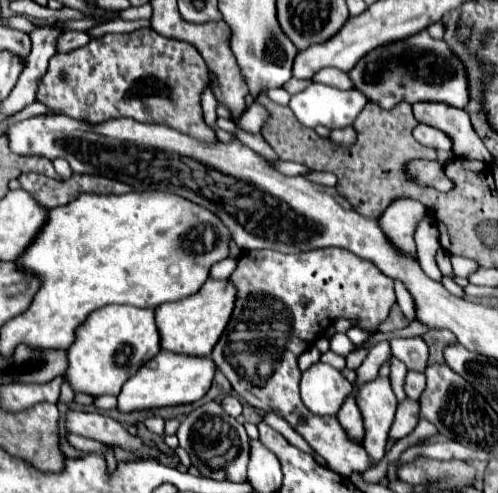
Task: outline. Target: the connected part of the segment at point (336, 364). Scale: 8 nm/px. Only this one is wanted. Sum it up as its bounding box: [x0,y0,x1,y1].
[321,350,345,370]

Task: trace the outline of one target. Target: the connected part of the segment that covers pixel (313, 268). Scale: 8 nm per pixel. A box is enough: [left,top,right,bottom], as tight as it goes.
[211,248,395,476]

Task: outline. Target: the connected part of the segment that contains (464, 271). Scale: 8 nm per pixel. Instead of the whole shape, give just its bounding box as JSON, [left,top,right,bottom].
[451,256,479,278]

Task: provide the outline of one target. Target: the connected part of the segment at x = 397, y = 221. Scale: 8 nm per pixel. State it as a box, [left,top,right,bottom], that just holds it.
[379,200,425,258]

